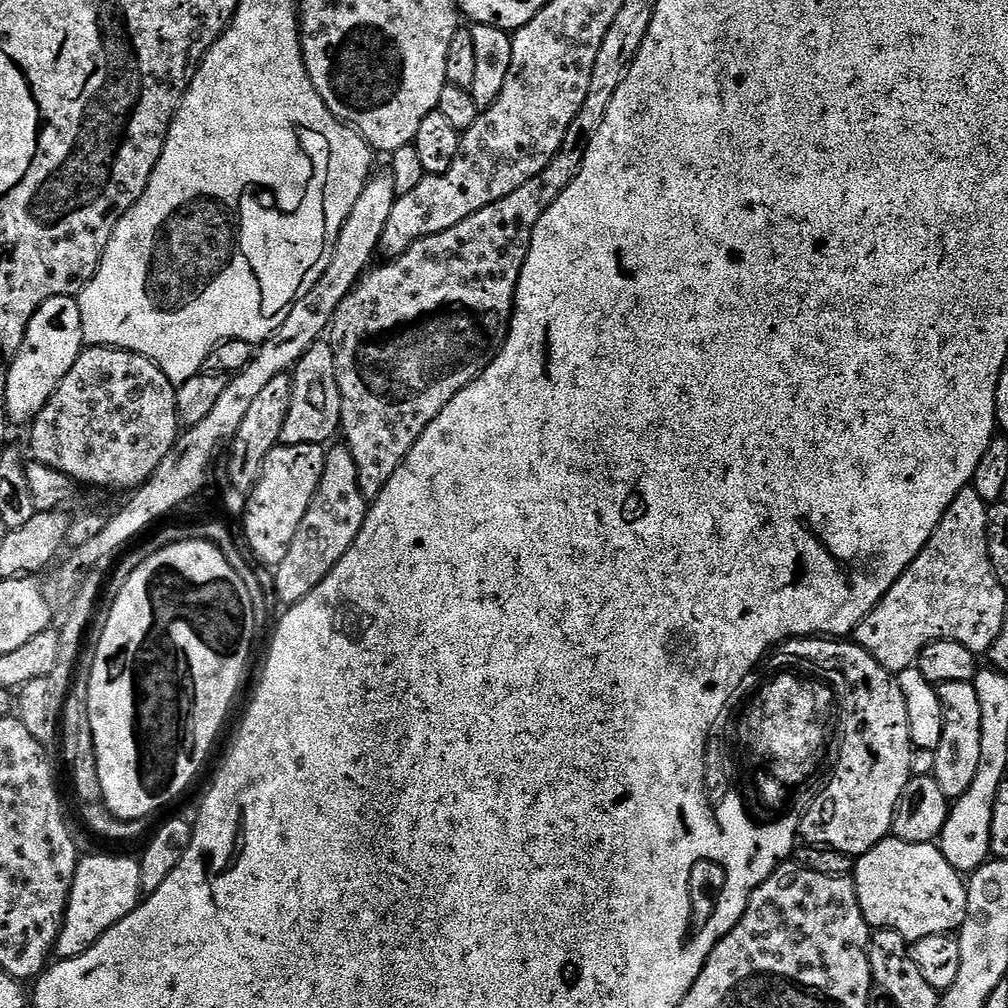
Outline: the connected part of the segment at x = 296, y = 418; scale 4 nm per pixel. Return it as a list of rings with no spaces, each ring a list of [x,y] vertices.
[[[318,342],[310,346],[310,350],[306,350],[306,354],[298,361],[294,369],[290,414],[286,414],[286,426],[282,426],[280,443],[290,446],[327,445],[329,443],[327,440],[335,432],[337,435],[341,431],[340,411],[343,401],[338,390],[335,347],[328,342]]]

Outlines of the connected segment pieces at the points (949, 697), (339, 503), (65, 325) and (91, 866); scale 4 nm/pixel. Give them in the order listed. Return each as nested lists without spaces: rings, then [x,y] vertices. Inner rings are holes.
[[[946,682],[939,685],[938,691],[944,725],[936,748],[934,775],[938,786],[942,786],[942,794],[955,802],[959,796],[966,794],[966,790],[970,790],[970,782],[974,782],[974,774],[978,774],[978,757],[982,750],[982,706],[978,702],[978,690],[974,690],[972,683]]]
[[[339,447],[327,449],[318,490],[314,490],[314,498],[310,498],[310,510],[306,510],[305,516],[302,517],[302,523],[294,534],[294,542],[290,542],[290,550],[286,550],[286,558],[282,558],[282,562],[275,565],[276,596],[284,606],[302,602],[302,598],[306,598],[306,594],[310,594],[310,590],[320,585],[322,578],[326,578],[326,574],[330,574],[330,570],[334,570],[338,562],[342,562],[342,554],[346,554],[346,550],[354,546],[354,538],[358,538],[364,519],[368,517],[370,501],[362,494],[358,484],[358,466],[354,464],[354,458],[348,447]]]
[[[70,296],[50,298],[30,318],[22,346],[8,371],[6,406],[13,425],[31,425],[36,415],[50,402],[54,390],[70,374],[70,366],[80,357],[86,345],[82,334],[82,314],[79,299]]]
[[[84,856],[79,857],[74,874],[74,882],[70,886],[70,898],[66,906],[66,914],[62,922],[60,936],[56,940],[55,955],[62,960],[78,958],[78,954],[86,954],[98,941],[109,932],[115,924],[122,922],[142,899],[140,887],[140,862],[132,856]]]

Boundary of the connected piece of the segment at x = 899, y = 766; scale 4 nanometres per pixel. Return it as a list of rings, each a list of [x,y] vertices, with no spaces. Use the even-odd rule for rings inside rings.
[[[797,638],[785,640],[782,652],[800,652],[816,664],[828,668],[828,676],[836,685],[842,697],[842,739],[840,758],[816,801],[800,819],[799,839],[808,846],[823,846],[844,852],[847,856],[859,858],[867,854],[875,844],[889,839],[896,807],[900,805],[902,790],[906,790],[912,779],[910,754],[913,744],[910,734],[910,720],[907,718],[906,699],[902,696],[897,677],[887,672],[861,644],[848,638]]]

